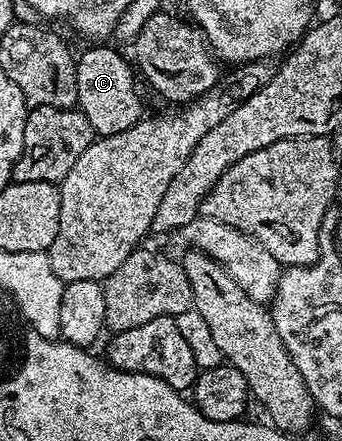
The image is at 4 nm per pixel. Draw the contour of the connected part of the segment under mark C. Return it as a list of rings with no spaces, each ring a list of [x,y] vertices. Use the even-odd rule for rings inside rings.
[[[94,44],[91,50],[86,50],[76,58],[76,88],[78,89],[77,109],[81,110],[82,115],[92,124],[95,135],[98,138],[115,136],[117,133],[124,132],[125,129],[132,128],[143,117],[142,98],[138,95],[138,86],[134,83],[136,70],[129,61],[125,62],[114,50],[108,50],[106,45]]]

